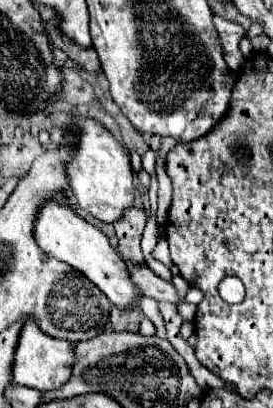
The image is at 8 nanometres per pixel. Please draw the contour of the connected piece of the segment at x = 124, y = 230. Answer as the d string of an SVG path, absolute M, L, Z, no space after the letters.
M129 208L129 212L121 216L121 220L113 222L115 234L119 238L119 254L125 260L135 264L145 264L141 248L139 248L145 222L147 222L147 216L143 214L141 208Z

